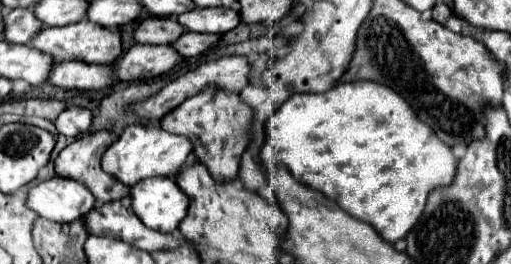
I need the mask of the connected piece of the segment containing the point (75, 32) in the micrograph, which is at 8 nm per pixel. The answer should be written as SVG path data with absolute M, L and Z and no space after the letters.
M79 21L73 25L65 25L65 27L45 27L41 29L31 41L29 47L51 55L55 63L61 61L83 61L83 63L113 63L115 57L121 55L121 37L115 29L105 29L101 25L89 23L89 21Z

